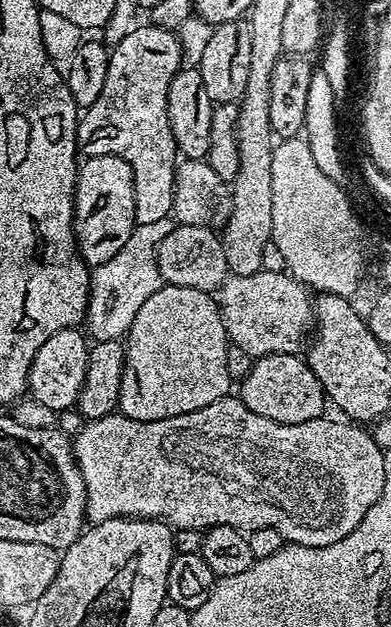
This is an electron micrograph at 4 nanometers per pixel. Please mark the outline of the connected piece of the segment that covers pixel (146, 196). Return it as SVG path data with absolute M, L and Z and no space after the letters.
M145 22L142 28L134 26L122 41L112 45L109 54L109 65L107 66L107 82L103 82L103 94L99 94L99 98L95 98L95 102L91 102L91 106L80 113L77 122L77 147L82 157L115 154L119 158L123 158L123 162L127 162L131 166L133 171L133 189L135 190L135 218L138 224L168 220L173 211L173 182L175 180L179 153L175 142L175 134L171 134L171 122L167 118L167 90L171 86L171 78L175 78L175 74L181 71L183 67L181 44L177 41L177 35L176 31L167 28L157 28L152 22Z

